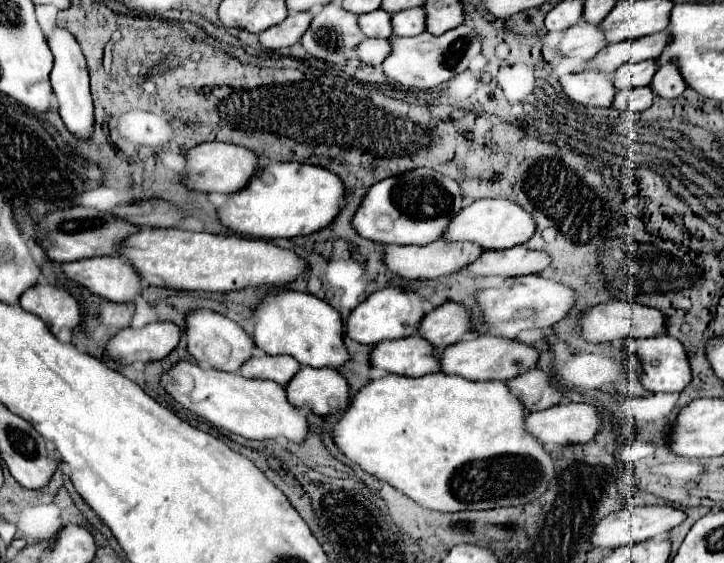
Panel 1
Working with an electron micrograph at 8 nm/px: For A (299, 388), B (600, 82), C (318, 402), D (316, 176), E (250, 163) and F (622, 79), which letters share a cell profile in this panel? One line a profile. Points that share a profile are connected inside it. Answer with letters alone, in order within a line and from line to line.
A C
B
D
E
F

